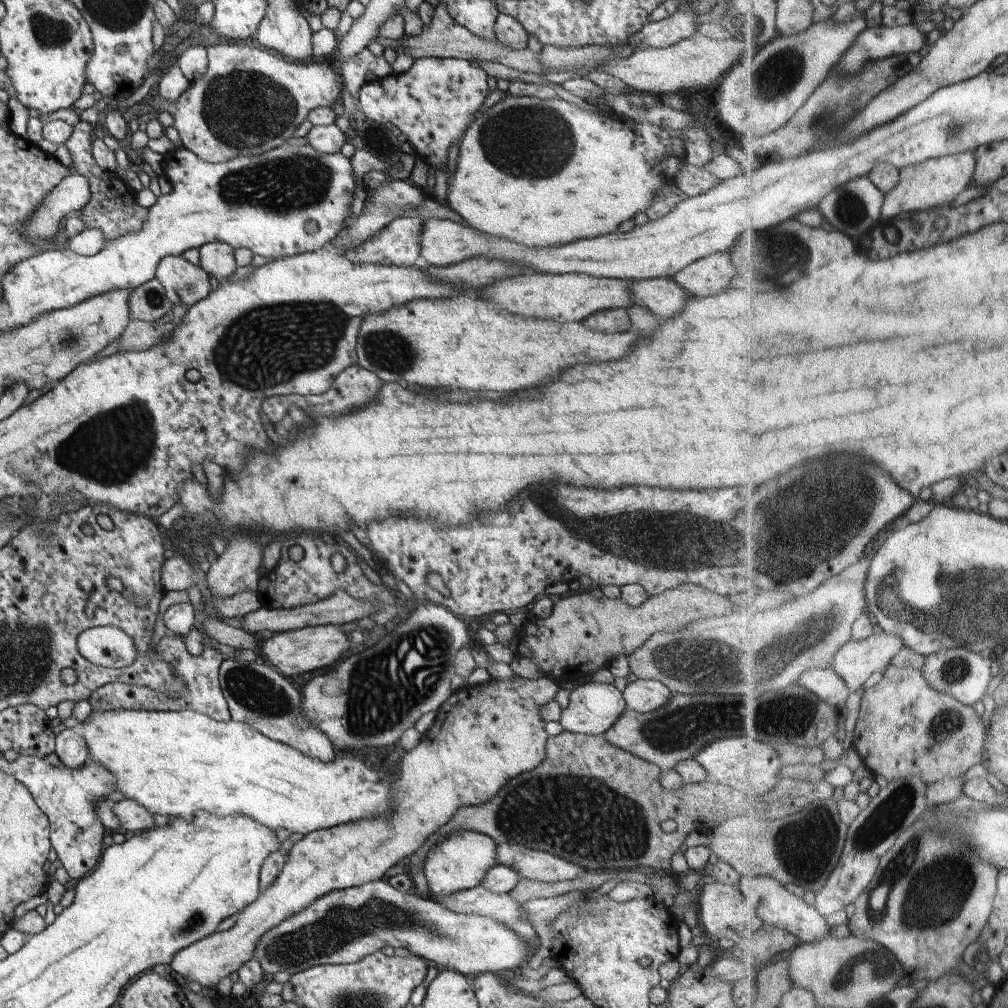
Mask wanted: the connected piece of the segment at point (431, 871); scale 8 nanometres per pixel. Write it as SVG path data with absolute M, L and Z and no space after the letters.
M454 831L440 839L428 852L423 873L434 898L480 886L486 871L496 864L497 844L484 833Z

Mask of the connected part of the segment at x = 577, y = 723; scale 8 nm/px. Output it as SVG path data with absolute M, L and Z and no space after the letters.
M593 681L571 691L568 707L562 709L559 722L564 731L574 734L603 735L625 709L623 694L614 684Z

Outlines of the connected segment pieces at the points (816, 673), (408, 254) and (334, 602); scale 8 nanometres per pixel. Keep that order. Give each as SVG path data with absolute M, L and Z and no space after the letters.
M818 667L805 672L798 682L838 708L848 704L848 698L852 694L852 689L846 679L830 667Z
M396 217L391 220L382 230L379 230L368 240L361 242L357 247L340 250L347 259L354 263L371 265L394 265L397 267L412 267L419 265L421 224L426 219L422 217Z
M339 590L330 595L327 599L323 601L299 606L293 609L266 609L260 608L253 612L247 612L243 617L238 618L237 620L232 621L237 628L242 628L245 631L248 631L253 636L260 636L260 632L284 632L289 630L301 629L304 627L313 627L316 625L336 625L342 626L342 624L348 624L353 620L358 620L364 617L373 616L373 605L369 600L368 603L365 601L359 601L355 598L352 598L347 592Z

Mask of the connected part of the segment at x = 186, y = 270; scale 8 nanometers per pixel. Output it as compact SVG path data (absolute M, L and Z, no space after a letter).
M181 255L165 256L155 270L155 277L173 305L192 306L211 291L210 275Z

